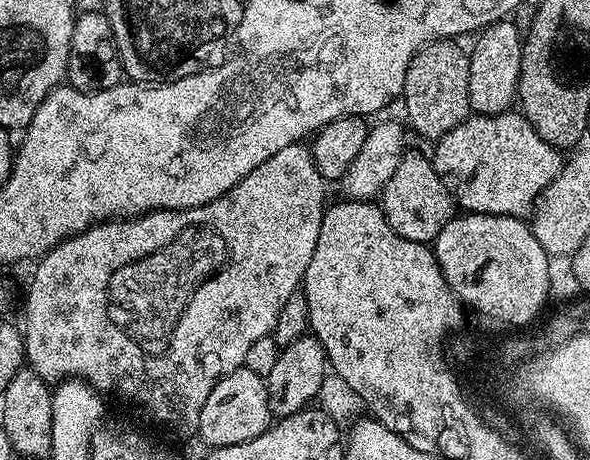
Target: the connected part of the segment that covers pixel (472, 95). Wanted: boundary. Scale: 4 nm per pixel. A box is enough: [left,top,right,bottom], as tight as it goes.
[468,20,523,115]

